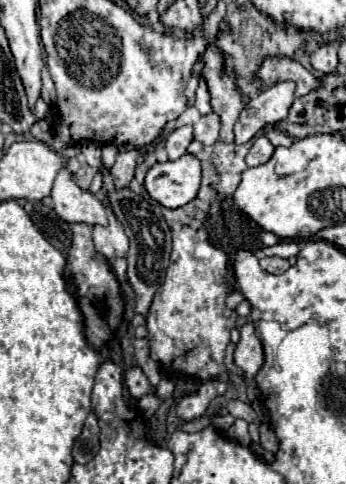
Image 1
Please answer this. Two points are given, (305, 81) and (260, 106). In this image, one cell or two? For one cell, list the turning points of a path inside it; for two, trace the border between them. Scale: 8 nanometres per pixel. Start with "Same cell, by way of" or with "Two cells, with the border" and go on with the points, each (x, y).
Two cells, with the border (262, 88), (272, 87), (274, 84), (283, 81), (292, 81), (294, 84), (296, 84), (296, 89), (294, 92), (295, 97)

